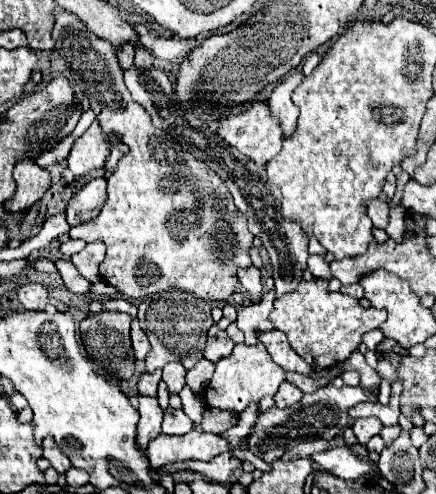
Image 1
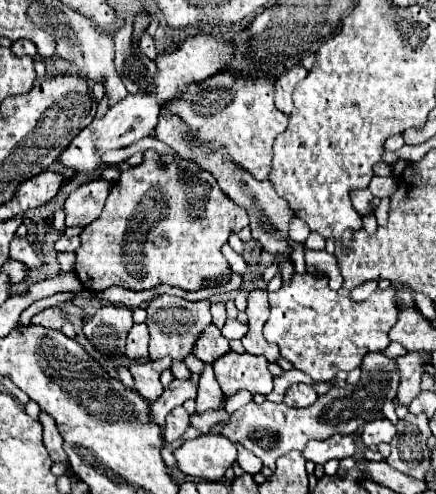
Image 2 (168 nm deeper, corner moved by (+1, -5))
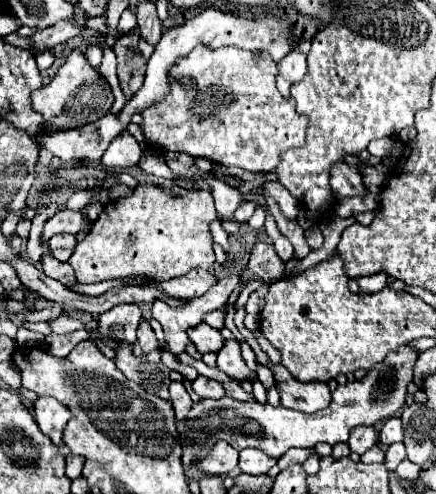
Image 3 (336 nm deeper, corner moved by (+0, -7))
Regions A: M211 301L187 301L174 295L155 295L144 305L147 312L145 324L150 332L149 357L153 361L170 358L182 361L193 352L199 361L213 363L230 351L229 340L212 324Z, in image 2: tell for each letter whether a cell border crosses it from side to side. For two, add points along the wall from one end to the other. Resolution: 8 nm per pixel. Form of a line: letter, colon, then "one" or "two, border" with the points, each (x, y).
A: two, border (211, 324), (208, 324), (201, 331), (193, 343), (193, 351)

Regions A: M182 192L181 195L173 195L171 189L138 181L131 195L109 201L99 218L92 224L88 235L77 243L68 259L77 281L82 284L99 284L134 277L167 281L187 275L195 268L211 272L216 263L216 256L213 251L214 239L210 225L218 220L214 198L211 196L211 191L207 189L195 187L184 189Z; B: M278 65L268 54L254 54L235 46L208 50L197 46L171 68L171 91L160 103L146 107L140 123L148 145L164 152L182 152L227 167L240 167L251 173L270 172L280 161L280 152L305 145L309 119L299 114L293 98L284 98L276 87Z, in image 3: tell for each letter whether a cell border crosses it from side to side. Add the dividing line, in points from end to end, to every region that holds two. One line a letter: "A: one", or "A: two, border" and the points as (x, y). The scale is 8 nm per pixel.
A: one
B: one

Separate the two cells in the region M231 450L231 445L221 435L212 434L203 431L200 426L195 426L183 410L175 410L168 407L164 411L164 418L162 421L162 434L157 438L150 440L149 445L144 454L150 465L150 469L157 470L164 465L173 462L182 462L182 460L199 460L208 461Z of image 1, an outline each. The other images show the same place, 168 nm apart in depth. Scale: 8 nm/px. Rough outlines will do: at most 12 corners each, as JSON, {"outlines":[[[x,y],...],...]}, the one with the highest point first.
{"outlines":[[[183,410],[164,411],[162,433],[181,436],[191,432],[194,423]],[[194,426],[160,434],[144,454],[150,469],[208,461],[231,450],[221,435]]]}

